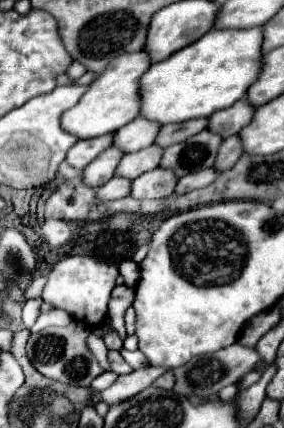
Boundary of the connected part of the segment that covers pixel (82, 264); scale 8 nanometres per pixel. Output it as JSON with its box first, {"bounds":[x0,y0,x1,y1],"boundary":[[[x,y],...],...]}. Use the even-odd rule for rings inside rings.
{"bounds":[43,255,119,327],"boundary":[[[73,255],[65,257],[55,263],[47,277],[47,285],[43,289],[43,299],[51,301],[57,309],[69,311],[77,321],[97,327],[103,323],[105,313],[107,313],[107,301],[109,295],[115,287],[115,277],[119,275],[117,265],[99,261],[95,257],[85,257],[85,255]]]}

